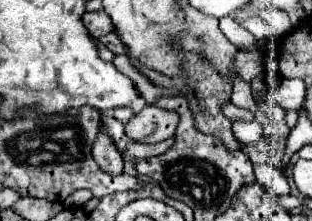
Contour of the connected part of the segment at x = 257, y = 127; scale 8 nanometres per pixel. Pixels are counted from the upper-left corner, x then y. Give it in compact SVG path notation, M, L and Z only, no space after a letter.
M250 119L250 121L234 121L232 123L232 133L244 145L256 143L256 141L260 141L264 137L264 129L262 129L262 125L256 119Z

